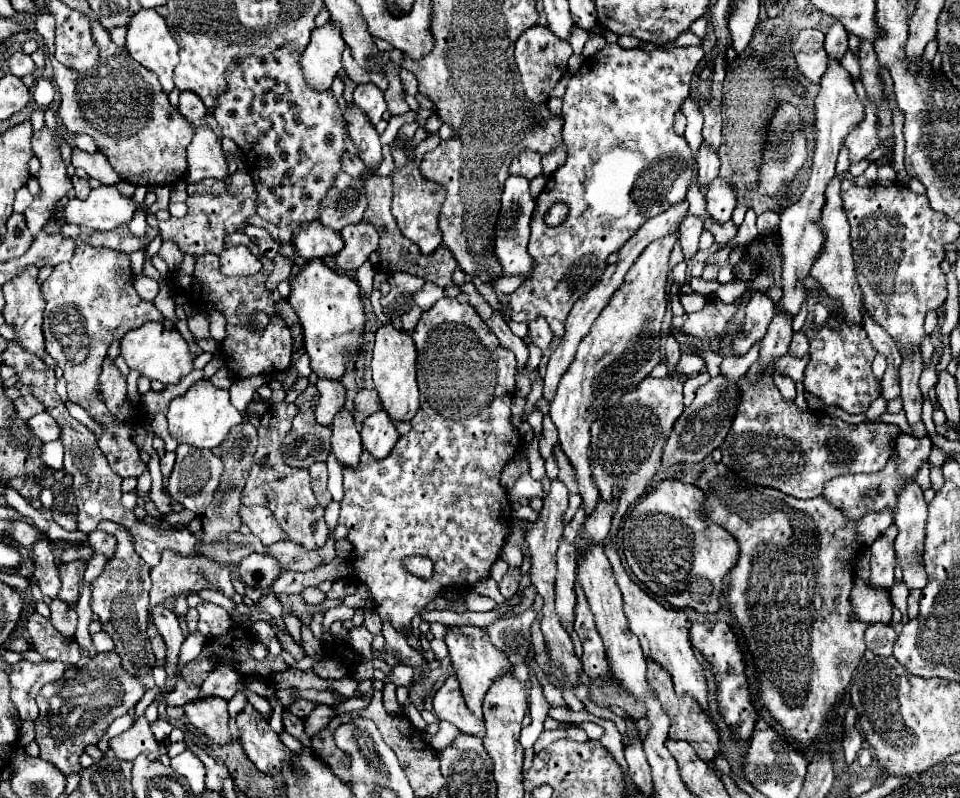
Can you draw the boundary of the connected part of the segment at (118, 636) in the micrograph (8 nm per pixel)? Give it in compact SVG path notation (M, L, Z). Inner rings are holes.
M102 521L99 530L105 531L117 537L117 551L115 557L105 565L103 573L91 583L91 609L99 617L99 623L103 631L111 635L115 641L115 653L123 659L123 669L129 673L135 673L137 679L153 687L153 667L155 667L155 655L151 651L151 641L147 637L147 617L149 617L149 589L151 589L151 579L149 579L149 567L135 555L131 547L131 535L127 535L120 525L112 521Z

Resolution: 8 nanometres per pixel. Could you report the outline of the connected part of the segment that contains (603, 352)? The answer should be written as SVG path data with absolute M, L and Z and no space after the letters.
M677 233L667 235L651 243L639 255L639 259L625 275L623 285L613 293L609 305L601 311L589 335L579 345L577 355L561 379L555 399L551 401L551 419L559 431L559 445L575 469L577 493L583 499L581 507L587 515L593 513L599 499L599 491L591 479L591 467L587 459L589 429L597 415L603 411L607 397L615 389L641 383L661 361L659 355L665 341L661 323L667 309L667 263L675 241Z

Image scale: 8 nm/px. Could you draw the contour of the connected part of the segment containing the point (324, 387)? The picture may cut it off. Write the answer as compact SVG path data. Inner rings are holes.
M317 379L317 391L321 393L319 405L315 409L315 417L321 425L331 425L337 411L345 405L345 387L333 379Z

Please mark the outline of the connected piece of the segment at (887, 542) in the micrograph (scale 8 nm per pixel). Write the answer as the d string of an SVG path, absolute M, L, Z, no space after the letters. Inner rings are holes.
M891 525L869 547L869 551L871 551L871 575L873 575L875 587L891 589L891 585L893 585L893 569L895 569L893 541L895 541L895 537L897 537L897 527Z

